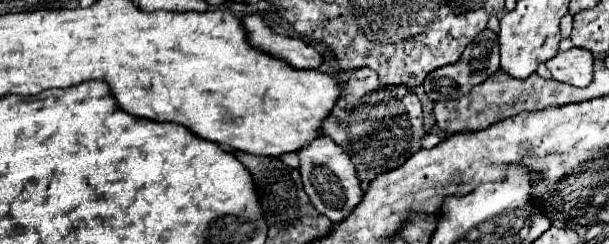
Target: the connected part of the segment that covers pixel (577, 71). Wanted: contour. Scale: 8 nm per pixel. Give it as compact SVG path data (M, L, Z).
M572 47L568 51L558 51L552 59L546 61L546 67L552 73L552 79L568 83L574 87L586 87L592 81L592 61L590 51Z

